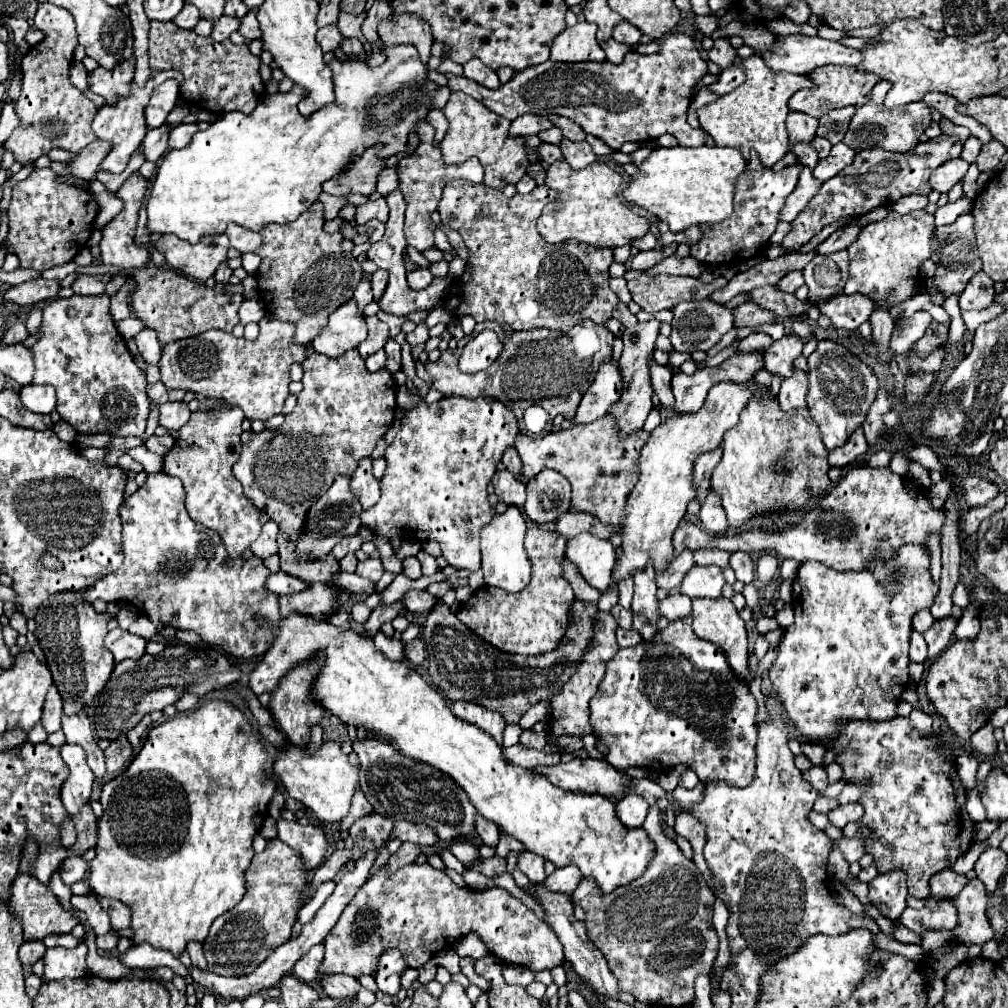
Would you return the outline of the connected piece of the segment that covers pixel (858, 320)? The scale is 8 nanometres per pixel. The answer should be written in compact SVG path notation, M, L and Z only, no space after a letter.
M834 295L820 305L820 311L830 317L838 329L858 329L874 311L874 301L866 295Z

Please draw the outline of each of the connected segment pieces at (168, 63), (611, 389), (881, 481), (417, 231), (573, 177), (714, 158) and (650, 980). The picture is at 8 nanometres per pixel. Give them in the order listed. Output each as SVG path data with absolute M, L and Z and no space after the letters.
M172 21L168 23L150 23L150 69L180 69L184 75L184 85L180 89L182 97L188 103L194 103L202 109L208 109L216 115L228 111L252 113L258 101L264 95L264 83L260 79L258 67L260 57L254 57L248 51L248 45L234 45L228 39L222 43L210 41L210 37L198 37L194 31L178 29Z
M606 361L606 365L602 365L602 369L598 371L598 377L582 397L572 421L592 423L600 419L614 405L614 401L618 401L620 393L622 393L622 377L618 363Z
M888 467L850 469L840 485L830 489L830 493L820 501L820 507L812 509L800 525L788 531L768 535L766 531L754 529L738 535L712 535L700 525L682 519L674 531L674 555L684 549L726 549L734 551L774 551L784 559L820 561L834 569L862 569L872 557L890 559L896 549L904 543L924 543L930 531L940 533L942 513L930 507L924 489L916 481L902 479Z
M420 121L418 135L420 135L418 149L412 155L408 155L408 157L404 157L396 163L396 173L398 173L398 181L400 181L398 189L402 191L402 195L406 199L406 205L408 205L406 207L406 223L404 223L406 243L408 243L408 247L424 251L424 249L434 247L434 235L428 229L428 225L432 223L430 215L436 211L438 201L442 199L444 185L452 179L468 179L468 181L482 183L484 169L482 169L478 159L470 159L470 161L466 161L462 165L454 165L454 167L444 165L440 147L434 147L434 127L428 121Z
M556 161L546 171L546 187L558 193L554 202L548 204L551 208L542 211L536 225L540 237L548 243L576 239L594 247L614 249L628 245L632 239L642 237L650 229L648 219L632 213L622 201L620 191L626 187L624 177L604 163L596 161L580 171L574 171L566 161Z
M654 147L652 153L642 161L638 167L638 175L632 177L628 187L622 191L624 201L638 205L646 209L648 213L656 215L658 219L668 221L670 229L674 233L690 227L690 225L702 225L702 223L720 223L726 217L730 217L732 211L732 199L734 199L734 185L736 177L746 171L746 161L742 155L736 153L736 149L730 147Z
M650 807L644 829L656 843L656 857L646 873L610 895L604 895L594 879L584 877L572 903L584 909L588 937L604 953L620 991L628 991L646 1005L686 1007L694 1001L696 975L708 975L718 955L718 935L710 921L716 897L694 861L686 859L680 847L664 835L658 807Z

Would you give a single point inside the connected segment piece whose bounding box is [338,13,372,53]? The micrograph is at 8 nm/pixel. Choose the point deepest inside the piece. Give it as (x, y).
(349, 25)

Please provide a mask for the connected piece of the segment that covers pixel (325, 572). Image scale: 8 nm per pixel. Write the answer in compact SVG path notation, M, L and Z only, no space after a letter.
M356 349L346 351L340 359L332 359L326 355L310 353L308 359L302 363L304 367L304 389L298 395L298 403L290 415L286 415L284 423L278 429L266 429L262 433L244 431L242 433L242 453L238 463L232 467L234 477L240 481L246 499L258 507L262 513L268 515L274 523L280 525L278 533L278 555L282 571L302 579L304 583L326 583L336 585L336 575L340 573L338 559L328 553L324 557L310 557L310 555L298 555L296 543L298 537L304 531L304 521L310 505L326 493L326 489L332 485L336 473L352 475L358 467L358 461L362 457L368 457L372 449L376 447L376 441L390 429L394 421L396 411L396 391L394 391L394 379L386 369L380 369L376 373L370 373L364 367L364 359Z

